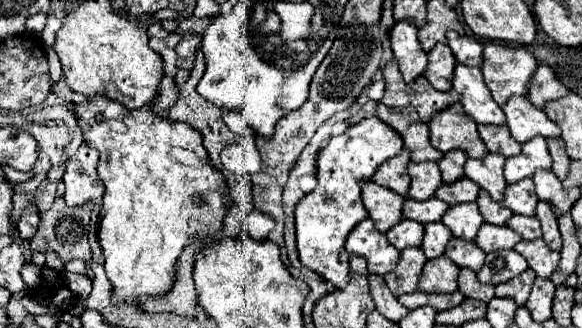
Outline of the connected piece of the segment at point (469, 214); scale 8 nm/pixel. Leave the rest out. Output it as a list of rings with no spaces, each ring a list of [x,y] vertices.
[[[460,203],[448,207],[448,211],[442,215],[442,223],[452,231],[454,237],[474,241],[484,219],[480,217],[476,203]]]

